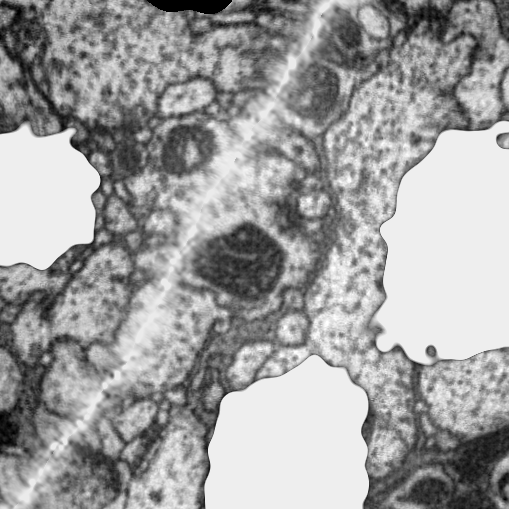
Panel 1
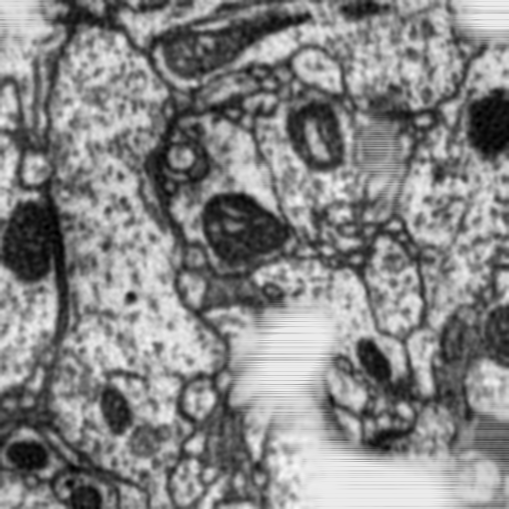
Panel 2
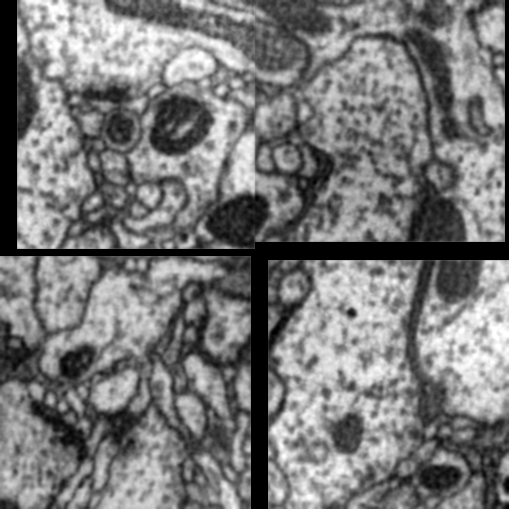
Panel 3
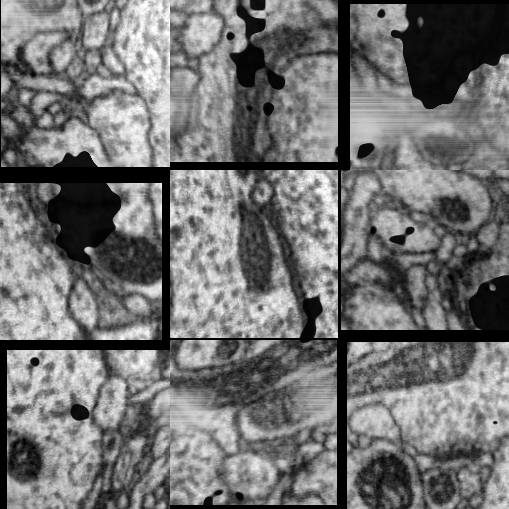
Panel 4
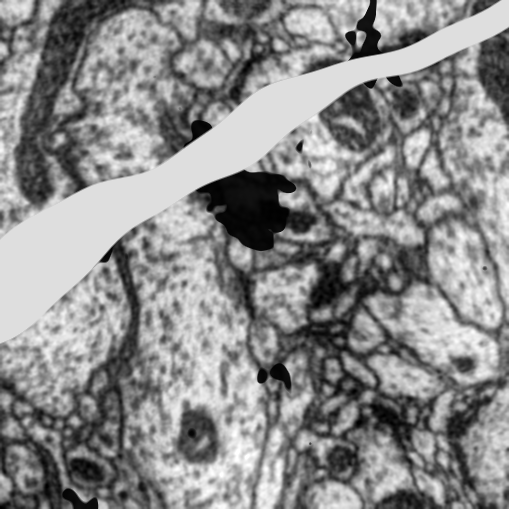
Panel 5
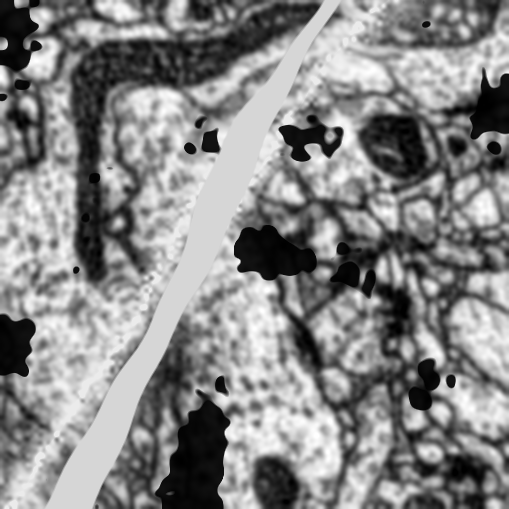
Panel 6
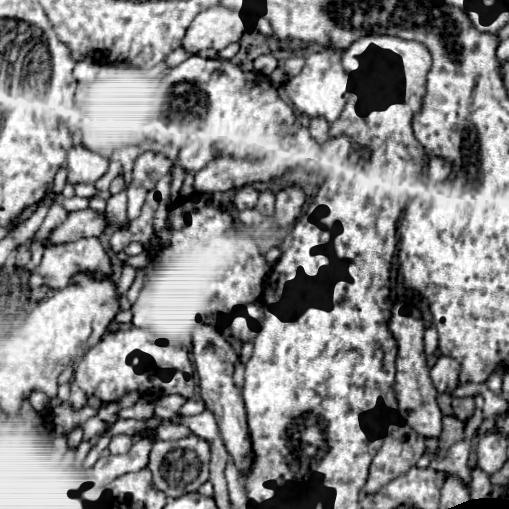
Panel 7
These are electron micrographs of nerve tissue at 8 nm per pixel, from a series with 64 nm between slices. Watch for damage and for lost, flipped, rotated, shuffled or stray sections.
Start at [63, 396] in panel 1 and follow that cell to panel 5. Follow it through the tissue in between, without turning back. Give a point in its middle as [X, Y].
[508, 140]

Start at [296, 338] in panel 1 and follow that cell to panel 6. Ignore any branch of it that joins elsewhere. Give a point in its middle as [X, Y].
[293, 303]

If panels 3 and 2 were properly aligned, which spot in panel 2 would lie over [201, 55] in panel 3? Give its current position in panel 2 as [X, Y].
[303, 52]

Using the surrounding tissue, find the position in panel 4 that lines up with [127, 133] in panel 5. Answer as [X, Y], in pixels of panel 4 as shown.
[323, 193]

